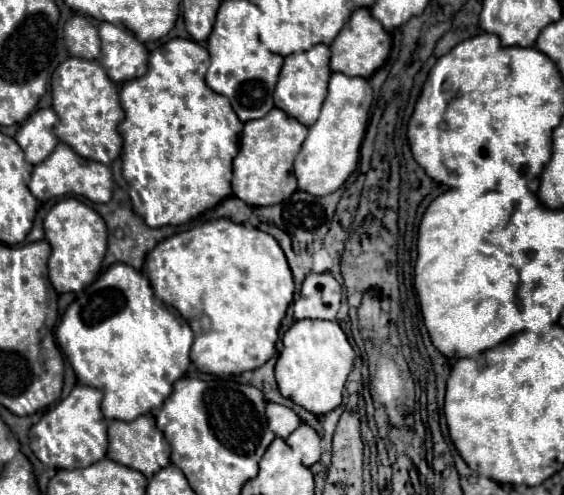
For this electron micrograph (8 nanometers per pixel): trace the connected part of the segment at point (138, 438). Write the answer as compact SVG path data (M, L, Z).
M141 415L133 421L113 420L109 423L109 451L107 457L141 471L147 479L153 477L153 473L157 473L161 467L167 467L170 463L171 447L165 437L161 435L161 431L155 425L155 417L153 415Z

